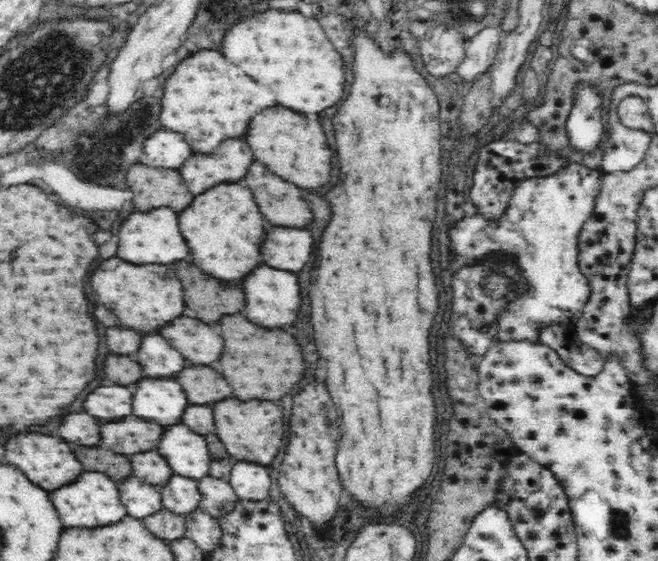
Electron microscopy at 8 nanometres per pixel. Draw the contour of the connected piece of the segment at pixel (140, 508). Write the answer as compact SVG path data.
M130 478L120 486L122 486L122 504L126 506L132 518L142 520L162 510L162 496L154 486L144 484L138 478Z

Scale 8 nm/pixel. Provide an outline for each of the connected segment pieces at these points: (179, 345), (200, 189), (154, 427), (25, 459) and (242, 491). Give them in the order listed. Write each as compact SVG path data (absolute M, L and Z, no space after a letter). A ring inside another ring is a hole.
M178 318L178 322L170 322L160 334L174 346L176 350L182 350L182 354L192 364L210 366L212 362L220 360L224 350L224 340L216 330L200 320L194 318Z
M226 142L218 154L196 154L190 162L184 162L182 178L192 194L204 194L208 188L222 182L238 182L246 176L254 154L246 142Z
M128 416L120 422L110 422L102 426L104 442L118 454L140 454L156 450L164 432L166 430L162 426L136 416Z
M20 434L10 438L6 444L6 458L10 460L10 464L16 464L20 470L24 470L24 474L32 482L38 482L44 490L58 490L66 484L72 484L84 472L82 464L78 462L68 442L44 434L26 434L26 436Z
M236 462L230 484L238 498L244 501L268 500L270 492L270 474L266 466L254 462Z

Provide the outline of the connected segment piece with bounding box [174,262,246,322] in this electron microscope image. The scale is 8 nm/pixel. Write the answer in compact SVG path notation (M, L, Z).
M176 262L174 270L186 288L186 304L198 312L204 322L218 322L226 314L236 314L246 308L244 292L226 288L220 280L210 278L190 262Z

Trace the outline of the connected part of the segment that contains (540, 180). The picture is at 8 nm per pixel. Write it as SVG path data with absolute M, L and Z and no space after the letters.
M574 162L568 168L550 176L532 175L518 179L510 196L508 208L498 222L490 222L479 213L465 215L450 232L452 246L464 254L468 263L479 261L492 251L514 254L526 276L530 290L512 300L509 308L498 318L498 339L532 339L538 341L542 322L573 325L584 313L592 297L588 276L580 269L580 234L594 213L596 200L602 190L604 172L601 169Z

